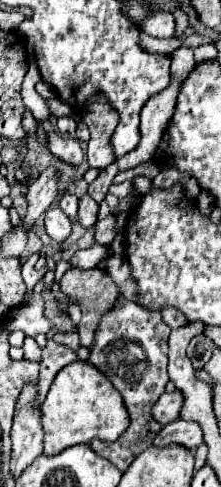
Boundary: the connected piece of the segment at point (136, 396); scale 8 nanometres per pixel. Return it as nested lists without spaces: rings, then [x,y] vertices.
[[[121,293],[117,295],[115,305],[101,317],[99,327],[95,331],[89,363],[95,365],[123,395],[125,407],[131,417],[131,425],[117,441],[91,439],[89,447],[97,455],[109,459],[121,471],[125,471],[141,451],[151,447],[153,435],[157,435],[157,431],[161,431],[161,425],[157,421],[153,421],[153,417],[151,417],[151,407],[165,393],[165,385],[169,383],[169,377],[167,377],[169,333],[171,333],[171,329],[161,319],[159,313],[141,311],[141,307],[137,307],[133,301],[127,301]]]

